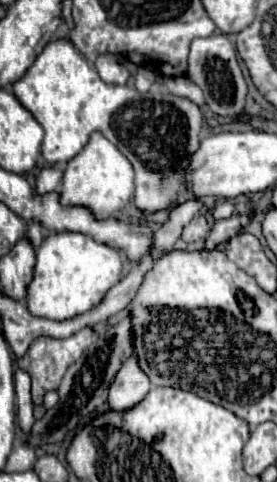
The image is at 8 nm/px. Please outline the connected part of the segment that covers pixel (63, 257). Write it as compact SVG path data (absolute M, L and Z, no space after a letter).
M80 232L50 234L38 248L34 276L26 290L26 304L30 314L38 318L68 320L96 306L120 276L122 256L118 250L94 242L94 238Z

